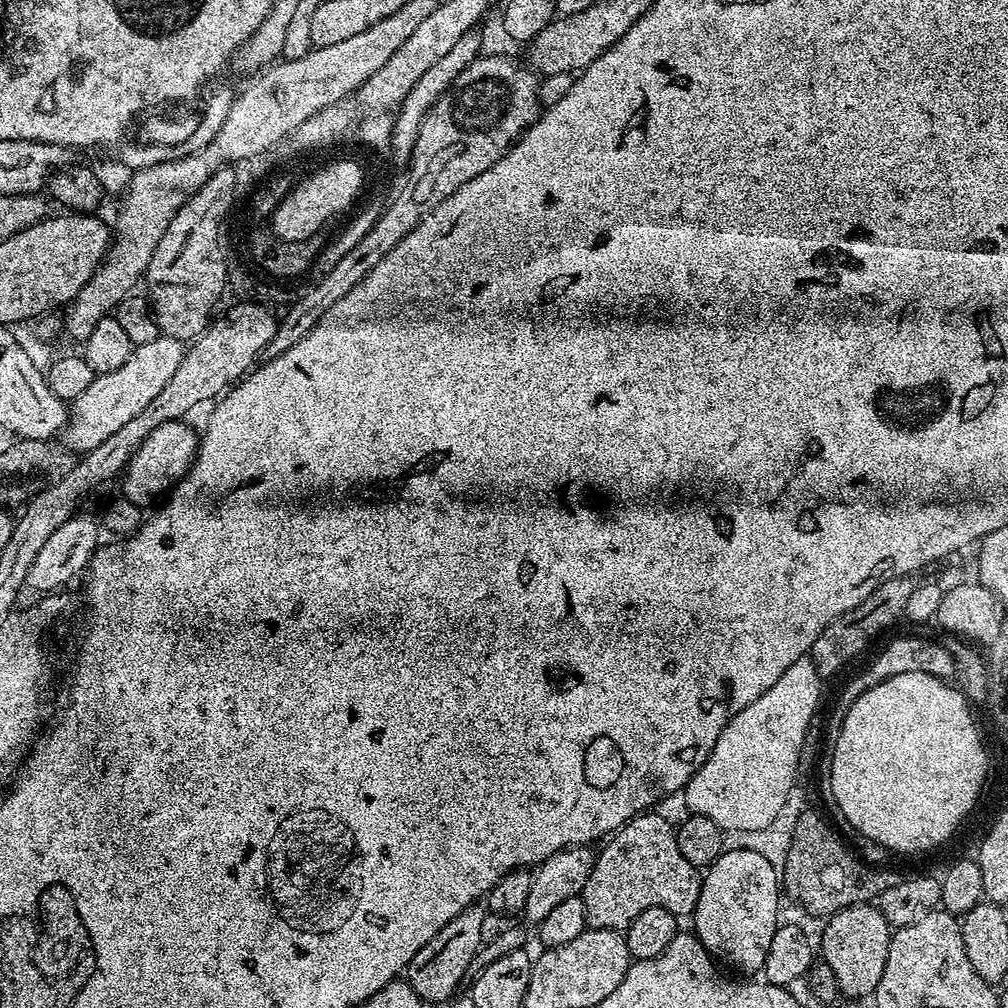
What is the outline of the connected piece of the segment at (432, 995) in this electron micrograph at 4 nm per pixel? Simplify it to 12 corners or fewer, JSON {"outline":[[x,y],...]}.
{"outline":[[485,909],[462,910],[406,969],[429,1005],[451,1001],[483,944]]}

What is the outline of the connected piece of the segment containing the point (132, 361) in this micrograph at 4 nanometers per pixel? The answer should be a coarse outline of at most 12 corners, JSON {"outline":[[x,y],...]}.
{"outline":[[185,341],[137,344],[71,401],[63,447],[83,454],[138,418]]}

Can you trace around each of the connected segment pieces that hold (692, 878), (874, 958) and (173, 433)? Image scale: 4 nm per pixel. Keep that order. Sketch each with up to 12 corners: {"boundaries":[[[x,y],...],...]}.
{"boundaries":[[[656,810],[593,859],[588,928],[696,911],[702,876]],[[875,903],[827,917],[818,940],[840,996],[871,997],[893,929]],[[184,420],[148,429],[128,461],[122,495],[159,501],[191,468]]]}

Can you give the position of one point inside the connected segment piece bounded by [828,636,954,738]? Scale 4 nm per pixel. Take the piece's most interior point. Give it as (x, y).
(908, 654)

